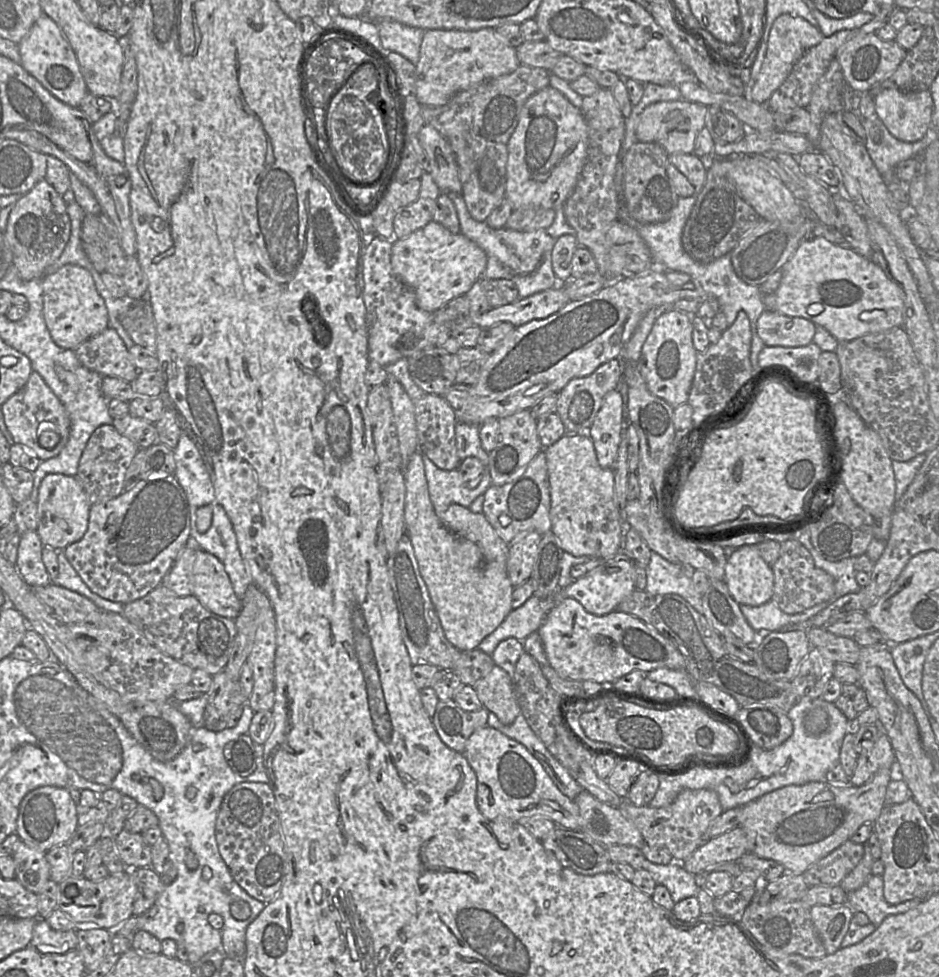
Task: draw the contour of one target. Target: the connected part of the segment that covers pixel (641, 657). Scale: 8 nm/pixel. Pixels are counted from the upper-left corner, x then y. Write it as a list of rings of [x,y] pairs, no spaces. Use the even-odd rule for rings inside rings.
[[[564,598],[548,612],[537,633],[548,664],[564,678],[613,684],[635,670],[648,673],[666,667],[685,672],[692,681],[684,668],[685,658],[672,643],[654,627],[625,612],[614,610],[605,615],[595,615],[577,600]]]

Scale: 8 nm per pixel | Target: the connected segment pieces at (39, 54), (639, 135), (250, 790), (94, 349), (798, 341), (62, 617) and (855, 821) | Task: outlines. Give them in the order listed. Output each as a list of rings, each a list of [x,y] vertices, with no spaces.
[[[41,14],[30,31],[18,44],[20,65],[54,97],[63,103],[78,108],[88,93],[76,55],[58,24]]]
[[[683,99],[651,104],[637,120],[636,138],[640,142],[659,144],[669,155],[692,154],[696,137],[705,127],[707,111],[707,106]]]
[[[242,782],[234,785],[221,803],[215,837],[233,879],[253,898],[265,904],[274,900],[286,875],[286,852],[271,784]]]
[[[108,327],[89,338],[74,352],[84,367],[103,377],[114,376],[131,382],[138,375],[127,346],[113,328]]]
[[[765,310],[757,319],[754,333],[765,346],[801,347],[812,343],[816,325],[806,318]]]
[[[55,583],[39,587],[37,595],[52,610],[53,615],[65,624],[97,623],[106,612],[88,598]]]
[[[883,768],[861,786],[836,786],[826,782],[790,785],[743,806],[740,827],[748,840],[748,852],[760,858],[783,865],[786,872],[802,875],[809,867],[849,841],[864,824],[872,824],[886,806],[885,796],[889,783],[898,776],[893,768]]]

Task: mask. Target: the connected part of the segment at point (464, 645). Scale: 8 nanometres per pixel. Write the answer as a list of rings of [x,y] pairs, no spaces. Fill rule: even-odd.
[[[419,450],[406,463],[404,476],[406,487],[404,511],[406,534],[413,546],[420,573],[427,586],[444,634],[458,650],[476,649],[482,640],[490,635],[513,610],[512,594],[515,587],[504,564],[485,563],[482,551],[474,542],[454,534],[442,524],[429,496],[424,458]]]

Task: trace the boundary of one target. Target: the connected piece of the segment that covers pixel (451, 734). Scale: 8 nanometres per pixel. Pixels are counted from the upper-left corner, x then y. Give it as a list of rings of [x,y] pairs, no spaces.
[[[453,700],[439,701],[431,716],[434,728],[442,742],[463,754],[468,738],[479,728],[487,726],[490,711],[466,711]]]

